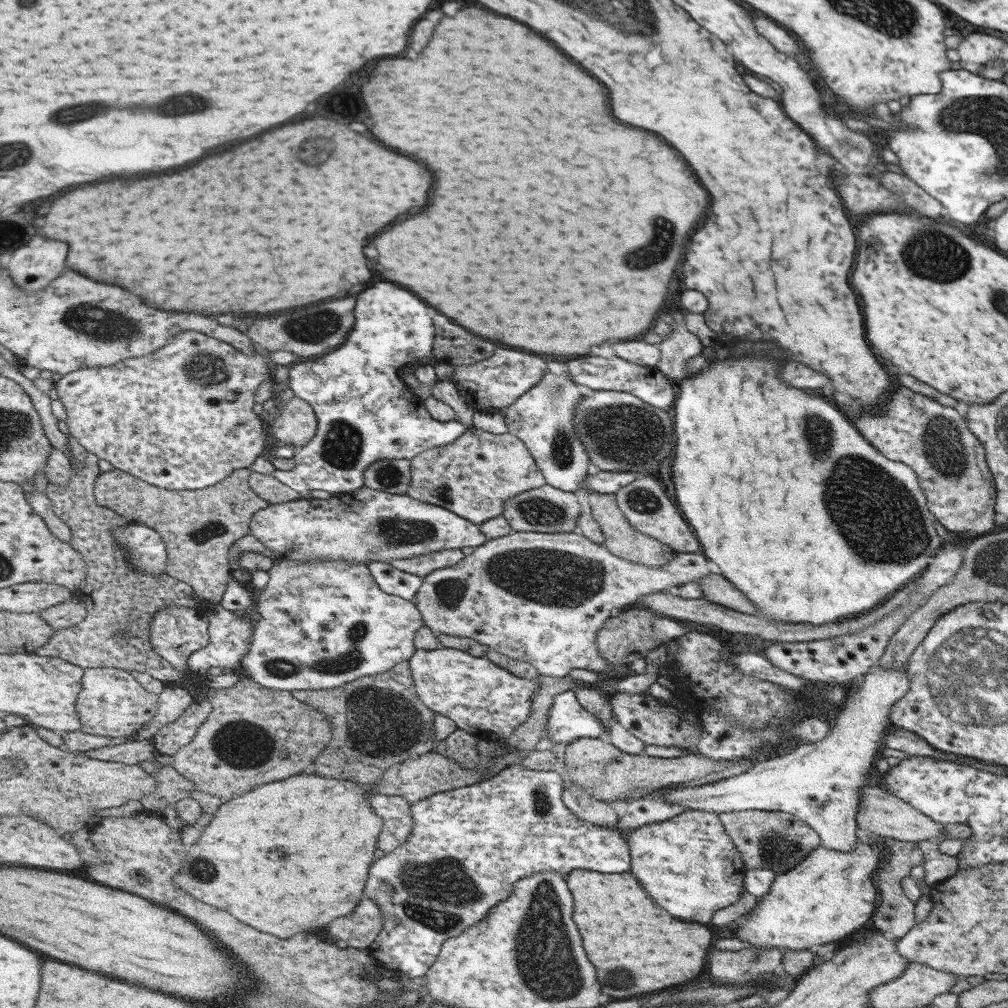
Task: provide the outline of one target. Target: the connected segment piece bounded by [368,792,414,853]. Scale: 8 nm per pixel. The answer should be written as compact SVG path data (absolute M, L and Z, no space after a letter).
M369 793L368 801L373 810L379 810L383 818L387 818L387 830L383 830L383 842L379 842L379 850L391 852L410 838L414 828L411 818L411 802L399 795Z

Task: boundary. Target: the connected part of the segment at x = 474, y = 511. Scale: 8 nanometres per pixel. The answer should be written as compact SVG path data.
M471 428L451 444L428 448L410 459L410 489L406 495L445 507L479 526L499 517L510 498L544 485L542 471L522 439Z

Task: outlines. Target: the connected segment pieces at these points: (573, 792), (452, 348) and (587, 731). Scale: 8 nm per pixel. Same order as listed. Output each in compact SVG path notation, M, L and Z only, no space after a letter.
M568 784L567 788L563 789L561 797L571 812L575 814L575 818L583 822L603 826L603 828L614 828L617 823L617 814L609 804L594 799L578 785Z
M433 316L433 345L431 352L438 363L452 367L475 364L489 358L495 350L491 342L485 342L473 334L467 334L461 326L455 326L445 316Z
M572 689L559 694L553 698L553 704L548 712L548 720L545 724L546 735L541 738L541 748L542 746L551 746L563 742L565 745L570 743L573 739L578 738L593 738L601 737L605 738L607 732L605 732L605 725L597 721L593 715L587 713L587 711L581 708L581 705L575 700L575 694L573 694Z

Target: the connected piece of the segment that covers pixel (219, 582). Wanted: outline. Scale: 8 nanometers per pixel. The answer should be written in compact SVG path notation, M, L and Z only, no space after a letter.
M115 469L111 472L102 472L95 484L95 496L99 504L114 509L117 514L124 516L131 523L138 523L157 530L165 542L169 552L169 566L165 574L189 584L195 594L207 598L211 604L223 602L224 594L230 589L231 582L243 577L230 563L230 549L235 543L251 532L251 521L258 510L268 507L271 503L261 499L250 487L252 470L237 469L226 481L200 490L175 491L159 488L137 478L128 472Z

